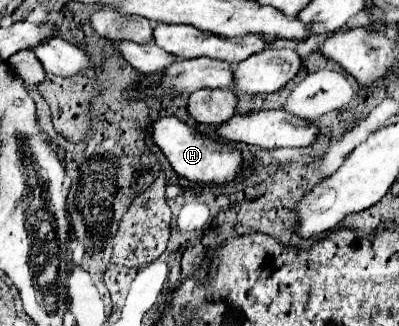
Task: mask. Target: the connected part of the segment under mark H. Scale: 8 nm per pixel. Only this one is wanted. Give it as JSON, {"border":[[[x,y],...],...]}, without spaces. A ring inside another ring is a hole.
{"border":[[[162,117],[162,119],[154,121],[152,123],[152,141],[154,141],[154,145],[160,147],[166,161],[170,163],[170,167],[178,175],[182,175],[190,181],[226,183],[226,181],[236,179],[244,167],[242,153],[238,149],[234,149],[232,145],[226,145],[222,141],[214,141],[212,137],[200,133],[196,127],[186,125],[184,121],[176,119],[176,117]]]}

